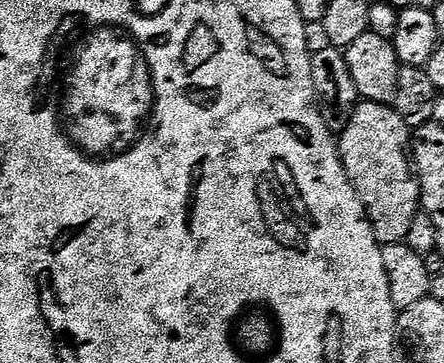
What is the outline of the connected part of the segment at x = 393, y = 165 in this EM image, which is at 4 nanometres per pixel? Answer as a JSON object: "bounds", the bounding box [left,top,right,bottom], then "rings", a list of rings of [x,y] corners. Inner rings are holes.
{"bounds":[337,102,420,246],"rings":[[[362,102],[349,113],[350,121],[346,124],[342,136],[337,137],[338,153],[342,156],[342,165],[366,207],[367,217],[372,221],[379,244],[398,246],[405,241],[414,217],[420,212],[420,189],[416,169],[412,163],[412,128],[407,117],[389,104]]]}

